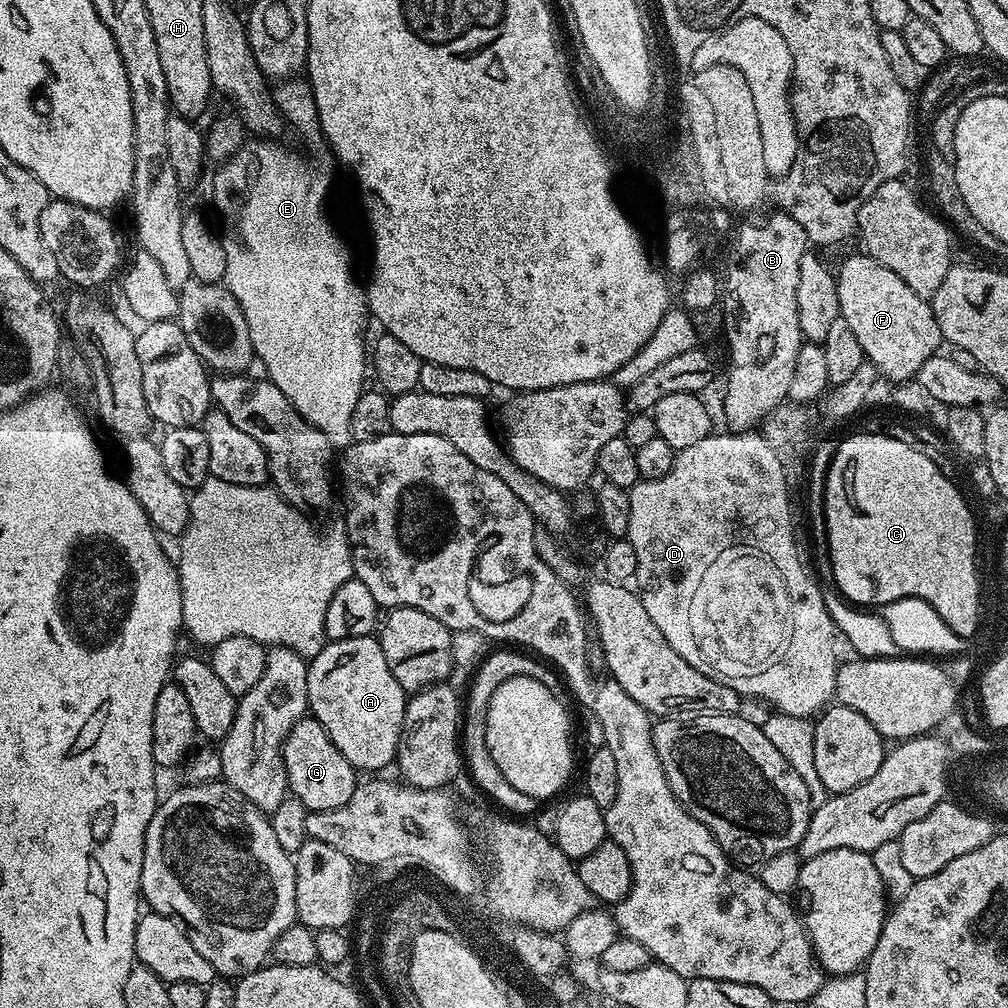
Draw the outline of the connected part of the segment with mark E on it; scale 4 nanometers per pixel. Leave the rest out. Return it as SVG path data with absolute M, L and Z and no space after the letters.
M256 138L256 152L252 152L252 160L248 160L248 152L242 152L239 149L237 150L240 153L240 156L237 156L236 153L225 161L224 165L221 165L221 168L218 172L214 173L212 176L212 184L215 187L214 190L214 200L216 202L216 208L220 211L220 216L224 219L224 232L222 228L222 239L224 242L224 249L226 250L226 274L223 278L223 283L227 288L232 291L234 294L234 298L238 302L238 306L242 306L242 310L244 311L244 317L246 318L246 322L248 323L248 329L250 330L250 338L252 339L252 351L258 357L259 363L260 360L264 363L264 368L266 371L267 379L271 380L276 384L278 389L282 390L282 394L289 399L289 402L293 404L294 410L298 412L310 424L310 426L316 427L318 430L322 432L332 444L333 449L343 450L348 447L349 444L353 443L352 435L350 434L350 414L354 414L354 402L358 402L358 398L360 397L360 393L365 391L366 384L364 384L364 364L366 368L366 348L364 352L364 316L369 315L368 310L368 301L365 297L365 294L361 291L357 291L357 285L355 282L355 278L351 278L348 280L348 277L354 274L354 268L348 265L348 261L350 261L350 254L348 254L344 248L341 248L340 240L335 239L331 228L328 226L328 222L324 220L323 212L321 211L321 195L324 192L325 184L328 184L328 175L329 175L329 160L327 153L321 152L315 146L309 147L308 152L308 164L303 164L302 161L299 160L296 156L291 156L290 153L287 152L284 148L279 148L279 143L269 142L264 138Z

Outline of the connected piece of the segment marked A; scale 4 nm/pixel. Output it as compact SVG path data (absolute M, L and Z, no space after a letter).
M375 635L346 638L345 640L334 640L325 643L320 653L308 664L308 684L308 712L310 713L311 719L316 720L324 727L326 734L330 734L330 742L334 742L334 746L338 746L338 750L342 750L342 754L351 762L353 768L359 770L361 773L368 772L364 774L376 774L379 773L376 772L379 768L386 767L388 763L391 765L397 759L400 731L404 724L406 693L402 690L402 686L398 686L398 681L394 678L394 674L390 674L390 666L382 654L382 646Z

